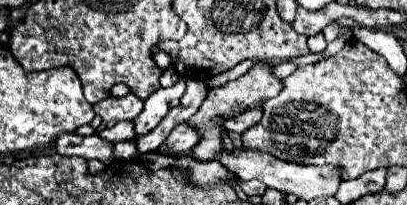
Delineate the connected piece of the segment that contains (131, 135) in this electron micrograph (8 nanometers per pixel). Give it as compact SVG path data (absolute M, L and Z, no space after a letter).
M119 121L113 127L105 127L97 133L102 139L112 143L136 138L133 121Z

